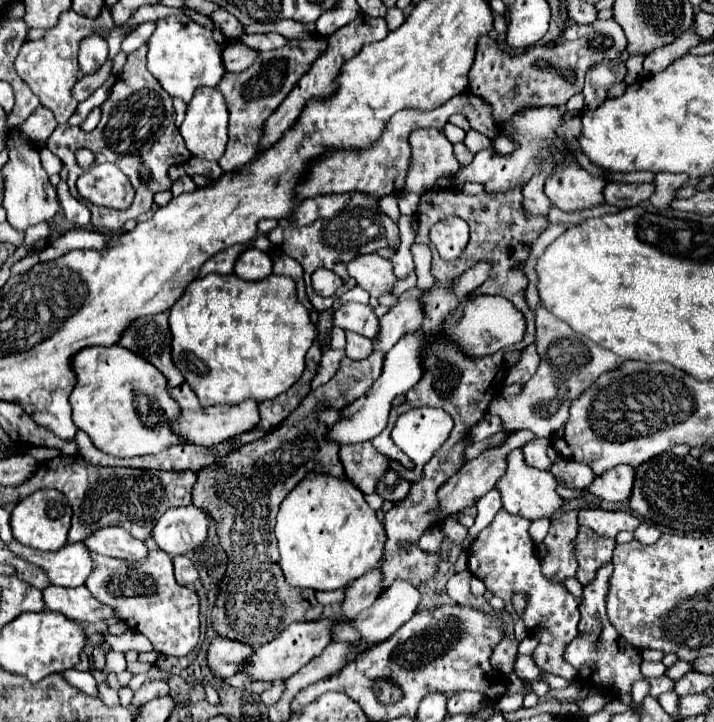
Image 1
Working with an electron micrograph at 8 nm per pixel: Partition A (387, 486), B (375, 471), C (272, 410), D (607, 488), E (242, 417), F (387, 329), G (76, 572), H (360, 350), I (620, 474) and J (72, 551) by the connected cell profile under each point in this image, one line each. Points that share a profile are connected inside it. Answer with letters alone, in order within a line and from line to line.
A
B
C
D I
E
F
G J
H

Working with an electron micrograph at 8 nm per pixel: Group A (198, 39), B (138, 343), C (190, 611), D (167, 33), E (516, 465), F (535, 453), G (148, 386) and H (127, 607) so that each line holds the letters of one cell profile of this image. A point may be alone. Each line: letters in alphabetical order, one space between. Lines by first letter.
A D
B
C H
E
F
G

